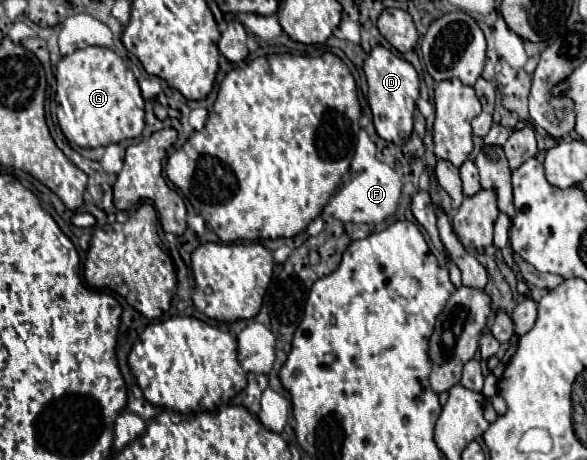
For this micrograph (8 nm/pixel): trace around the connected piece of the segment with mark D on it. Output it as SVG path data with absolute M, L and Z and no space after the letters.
M377 46L371 50L371 54L365 58L363 64L367 84L369 84L369 106L373 112L373 124L377 134L393 142L397 146L405 144L413 132L413 112L415 112L415 100L419 98L419 76L415 68L397 58L391 50Z

